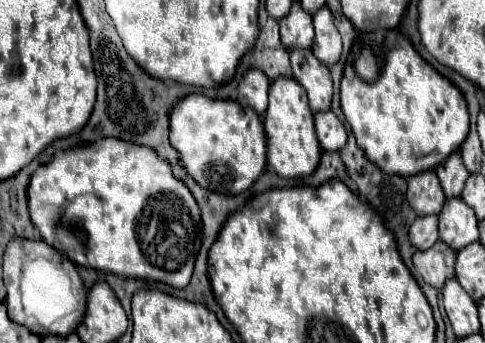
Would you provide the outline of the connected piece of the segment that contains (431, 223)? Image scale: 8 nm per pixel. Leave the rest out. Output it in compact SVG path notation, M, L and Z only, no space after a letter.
M437 215L431 217L417 217L417 221L409 229L409 241L415 249L431 249L439 241L439 221Z

